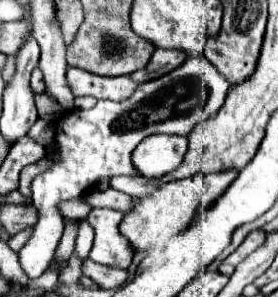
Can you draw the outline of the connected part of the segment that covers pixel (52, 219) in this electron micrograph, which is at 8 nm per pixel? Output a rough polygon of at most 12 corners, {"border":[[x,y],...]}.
{"border":[[202,54],[56,122],[60,158],[32,180],[38,222],[18,252],[50,266],[60,202],[138,174],[150,134],[188,136],[230,84]]}

